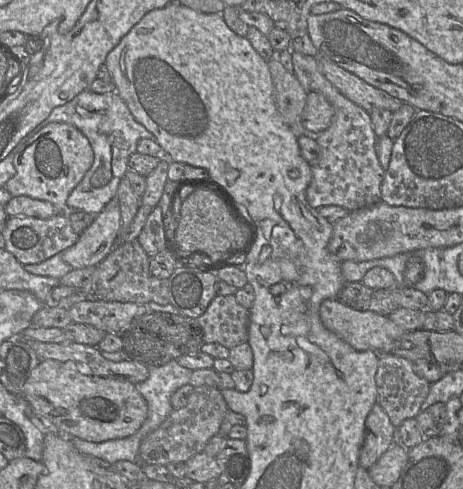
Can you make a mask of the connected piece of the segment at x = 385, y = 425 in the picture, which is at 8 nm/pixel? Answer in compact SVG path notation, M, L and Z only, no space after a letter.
M375 403L365 421L364 438L360 447L359 466L369 470L393 445L395 426L383 408Z

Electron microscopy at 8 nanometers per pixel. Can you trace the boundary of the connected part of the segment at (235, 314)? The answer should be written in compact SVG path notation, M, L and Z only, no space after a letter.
M216 295L206 311L197 320L203 329L204 343L217 343L231 349L248 341L249 310L239 304L234 295Z

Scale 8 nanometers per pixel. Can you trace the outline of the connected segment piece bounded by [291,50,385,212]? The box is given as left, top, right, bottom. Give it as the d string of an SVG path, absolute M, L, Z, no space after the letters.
M291 50L294 74L306 91L322 94L333 106L331 125L315 135L320 147L318 163L312 166L312 180L306 190L308 204L319 209L335 205L349 212L363 209L381 201L381 184L385 170L376 154L377 137L370 114L346 98L322 73L317 59Z

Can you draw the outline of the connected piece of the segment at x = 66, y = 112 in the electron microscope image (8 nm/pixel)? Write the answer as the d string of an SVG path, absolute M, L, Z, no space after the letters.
M90 89L84 90L70 102L54 108L49 117L33 131L39 131L52 122L76 127L87 137L94 152L93 165L67 199L69 212L84 211L96 216L100 214L117 195L120 182L129 169L129 158L137 152L138 141L144 138L156 139L136 121L116 91L98 94Z

